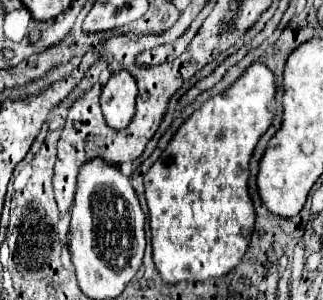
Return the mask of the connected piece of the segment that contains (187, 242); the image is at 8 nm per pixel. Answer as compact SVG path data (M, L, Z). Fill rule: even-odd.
M251 64L225 92L211 96L173 134L163 154L145 174L145 198L153 234L153 262L167 284L205 282L229 274L243 258L255 222L247 192L249 158L261 134L271 126L269 104L275 96L275 78L265 64Z

